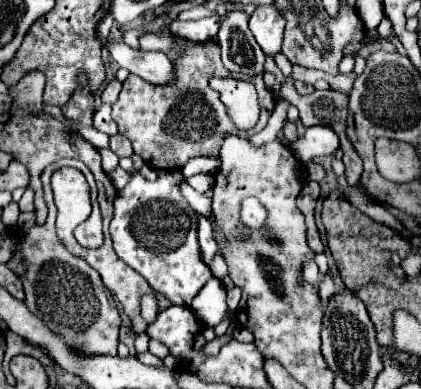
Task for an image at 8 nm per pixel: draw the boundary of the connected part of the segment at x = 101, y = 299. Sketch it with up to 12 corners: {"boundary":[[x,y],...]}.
{"boundary":[[19,230],[27,308],[85,354],[117,354],[113,294],[55,232]]}

